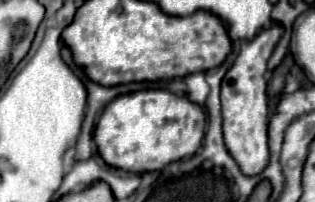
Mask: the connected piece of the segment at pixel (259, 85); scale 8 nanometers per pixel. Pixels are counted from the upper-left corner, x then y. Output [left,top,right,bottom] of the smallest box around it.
[220,24,284,176]

